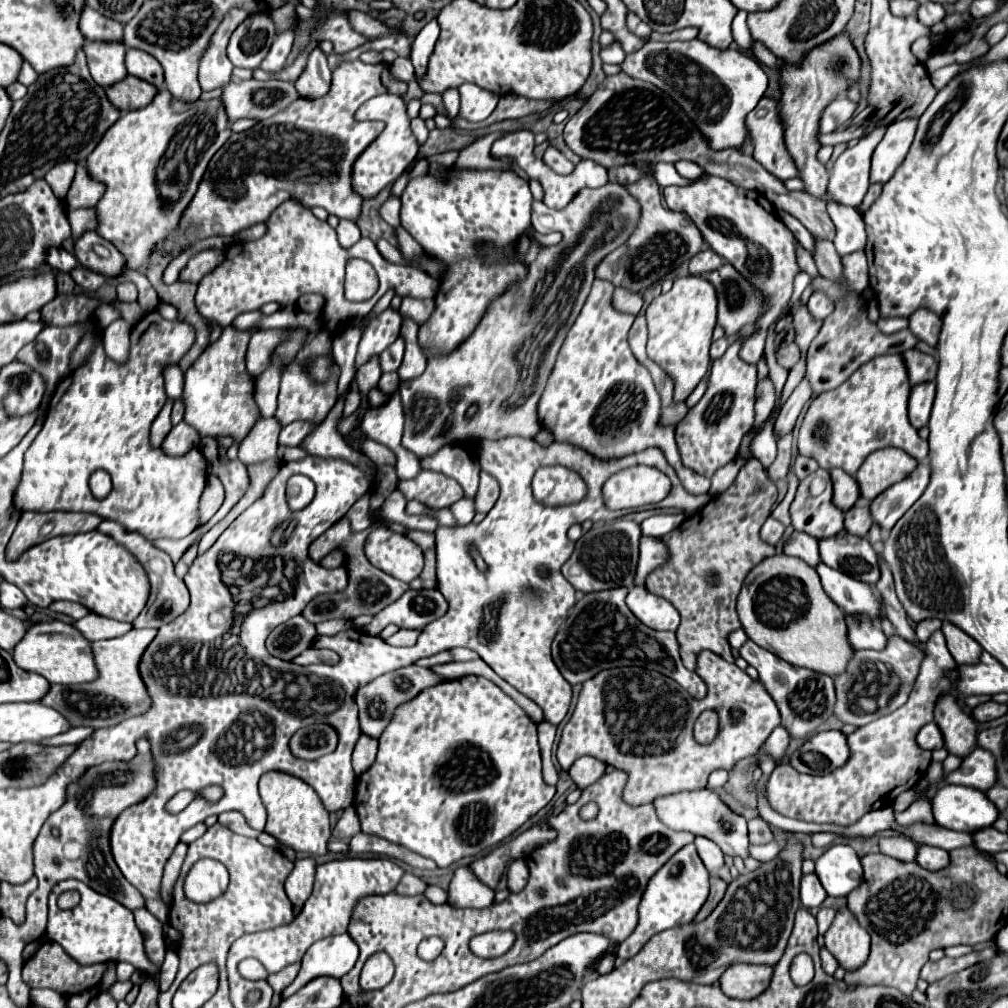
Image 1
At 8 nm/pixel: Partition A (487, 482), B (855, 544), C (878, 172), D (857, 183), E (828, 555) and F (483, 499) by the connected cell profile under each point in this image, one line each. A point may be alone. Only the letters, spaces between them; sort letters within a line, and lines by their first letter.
A F
B E
C
D

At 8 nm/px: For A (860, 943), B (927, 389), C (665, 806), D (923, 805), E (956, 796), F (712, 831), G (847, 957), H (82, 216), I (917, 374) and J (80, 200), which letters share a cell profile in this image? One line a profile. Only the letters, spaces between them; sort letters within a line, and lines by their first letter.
A G
B
C F
D
E
H
I
J

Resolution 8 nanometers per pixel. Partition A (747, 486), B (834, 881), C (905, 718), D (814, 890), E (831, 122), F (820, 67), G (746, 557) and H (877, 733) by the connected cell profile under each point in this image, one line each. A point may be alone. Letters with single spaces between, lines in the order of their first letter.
A G
B
C H
D
E
F

